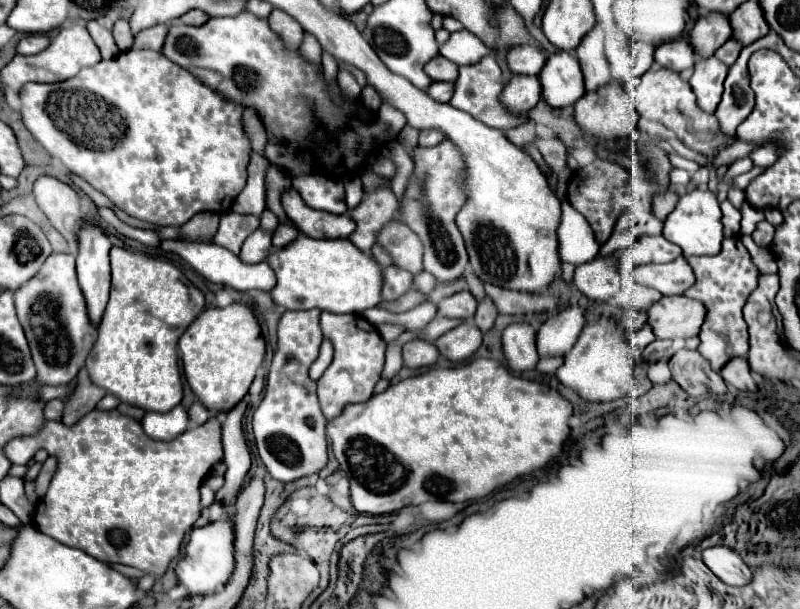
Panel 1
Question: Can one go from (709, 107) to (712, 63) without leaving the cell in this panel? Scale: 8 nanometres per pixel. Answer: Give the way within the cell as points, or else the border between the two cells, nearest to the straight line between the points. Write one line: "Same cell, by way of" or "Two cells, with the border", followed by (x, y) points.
Same cell, by way of (713, 99), (707, 85)

